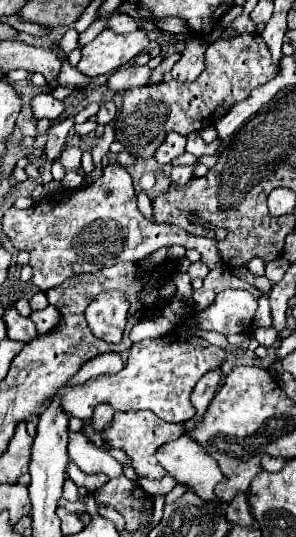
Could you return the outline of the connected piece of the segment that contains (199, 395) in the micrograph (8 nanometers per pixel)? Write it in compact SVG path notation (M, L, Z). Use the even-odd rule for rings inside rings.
M221 369L207 373L207 375L201 377L201 381L195 385L195 389L193 389L193 393L191 393L191 405L195 407L195 417L193 417L193 421L199 421L199 419L205 415L205 411L207 411L213 395L215 395L219 383L221 383Z

